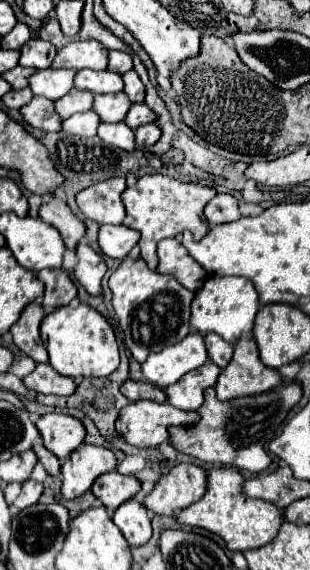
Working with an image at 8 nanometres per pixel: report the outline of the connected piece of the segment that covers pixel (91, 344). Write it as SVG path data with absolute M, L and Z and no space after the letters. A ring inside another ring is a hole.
M68 304L50 312L40 326L50 354L50 366L70 378L104 378L118 368L118 342L106 318L86 304Z

